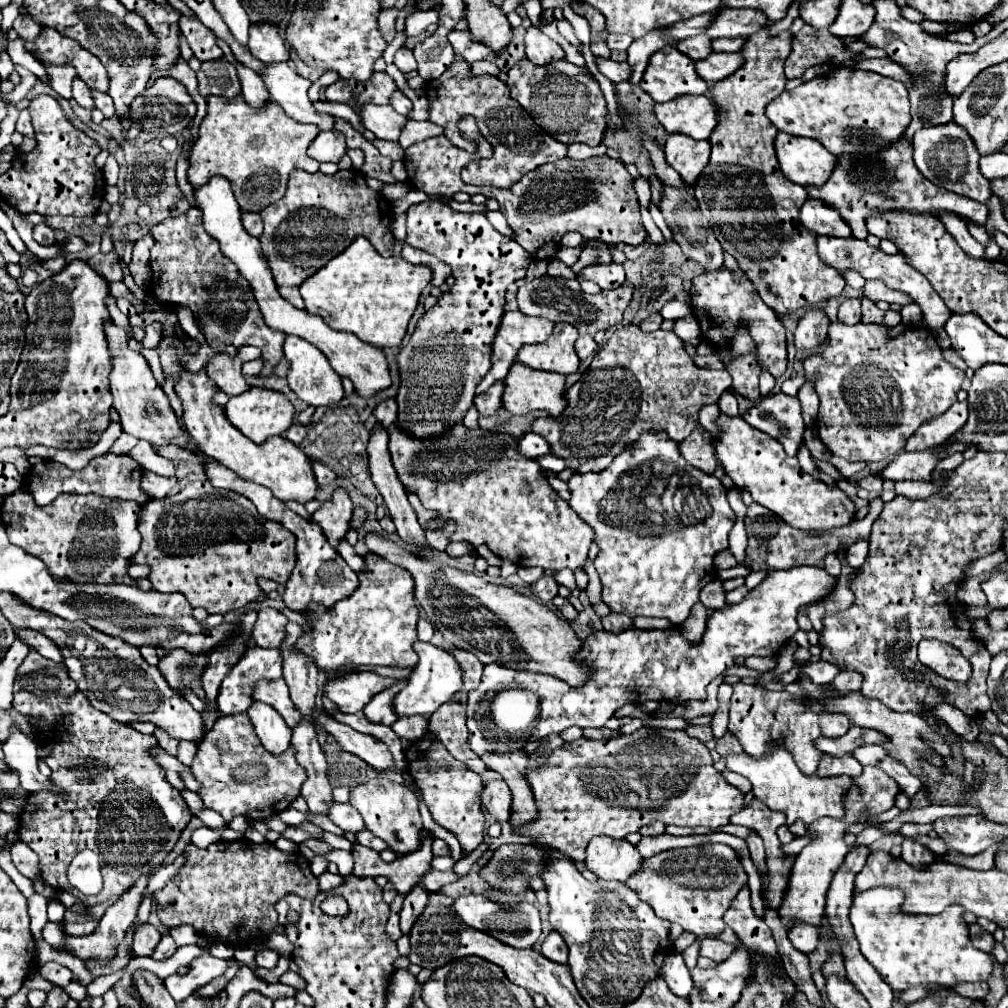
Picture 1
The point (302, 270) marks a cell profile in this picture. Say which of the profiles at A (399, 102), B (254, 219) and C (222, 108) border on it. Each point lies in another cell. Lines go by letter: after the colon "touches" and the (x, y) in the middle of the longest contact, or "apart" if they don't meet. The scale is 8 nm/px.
A: apart
B: touches (263, 224)
C: touches (287, 185)

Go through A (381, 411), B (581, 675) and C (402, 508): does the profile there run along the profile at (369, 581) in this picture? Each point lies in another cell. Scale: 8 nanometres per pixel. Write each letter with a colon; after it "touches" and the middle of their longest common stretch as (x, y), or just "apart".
A: apart
B: touches (404, 569)
C: apart

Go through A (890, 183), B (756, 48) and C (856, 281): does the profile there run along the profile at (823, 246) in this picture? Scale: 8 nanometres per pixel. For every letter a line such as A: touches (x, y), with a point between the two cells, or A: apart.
A: touches (859, 238)
B: touches (822, 259)
C: touches (856, 271)

